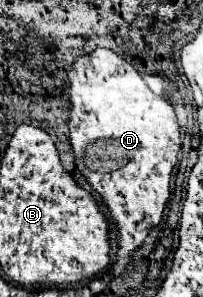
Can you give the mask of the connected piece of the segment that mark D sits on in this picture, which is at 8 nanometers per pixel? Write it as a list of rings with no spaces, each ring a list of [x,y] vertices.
[[[95,49],[93,53],[79,57],[69,71],[69,81],[69,137],[75,153],[75,165],[79,173],[87,177],[91,187],[101,193],[103,203],[119,227],[119,249],[111,271],[105,275],[109,281],[113,277],[119,277],[131,265],[133,253],[143,245],[147,229],[139,229],[139,223],[145,217],[161,221],[163,209],[171,197],[171,173],[177,163],[177,151],[181,147],[179,123],[169,99],[155,95],[147,87],[143,75],[111,49]]]

